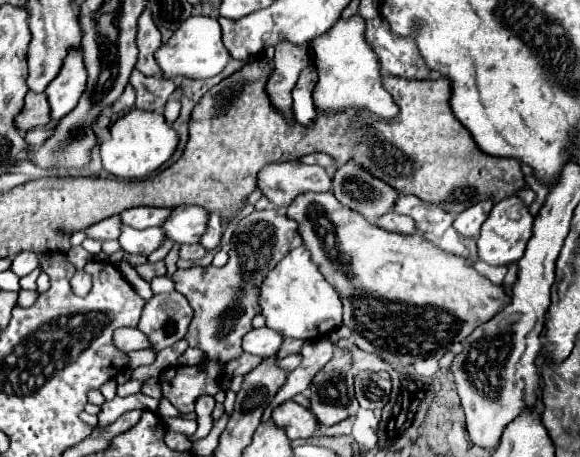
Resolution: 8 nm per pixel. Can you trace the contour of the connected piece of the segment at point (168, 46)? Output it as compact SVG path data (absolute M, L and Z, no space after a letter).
M189 16L175 32L173 36L155 52L155 60L161 68L163 78L189 78L189 80L201 80L211 78L219 74L227 62L229 52L225 50L221 42L221 26L211 16Z

